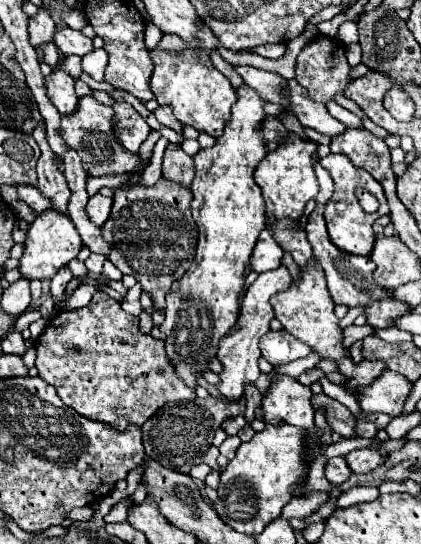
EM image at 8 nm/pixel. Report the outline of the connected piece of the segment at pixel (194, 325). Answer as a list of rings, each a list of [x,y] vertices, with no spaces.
[[[244,86],[238,90],[238,102],[232,108],[230,124],[226,124],[224,134],[216,138],[216,144],[212,148],[202,148],[196,156],[196,176],[190,186],[194,198],[192,198],[192,218],[198,226],[198,246],[196,256],[188,268],[188,272],[176,280],[168,294],[166,294],[166,318],[160,324],[160,330],[166,334],[166,354],[178,372],[178,378],[192,390],[198,388],[198,376],[208,372],[208,362],[218,352],[218,342],[222,336],[226,336],[236,324],[240,316],[240,294],[244,292],[244,280],[250,266],[252,248],[258,240],[258,234],[266,228],[266,206],[262,200],[262,190],[254,182],[252,174],[258,162],[266,156],[266,148],[262,142],[262,136],[258,134],[260,122],[264,120],[264,100],[258,98],[258,94]]]

